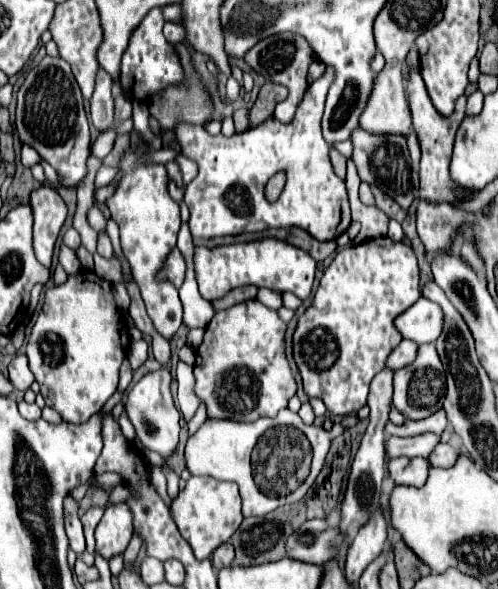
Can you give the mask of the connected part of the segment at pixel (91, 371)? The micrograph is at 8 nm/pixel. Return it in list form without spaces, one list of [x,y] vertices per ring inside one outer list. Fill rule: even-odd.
[[[79,270],[77,274],[71,274],[67,282],[47,288],[45,304],[27,342],[27,358],[29,368],[41,386],[41,394],[47,406],[57,410],[63,420],[79,424],[89,420],[93,414],[99,414],[105,402],[115,394],[119,384],[119,368],[127,356],[129,344],[129,328],[125,324],[123,314],[119,314],[117,310],[113,286],[101,286],[101,280],[95,272]]]

